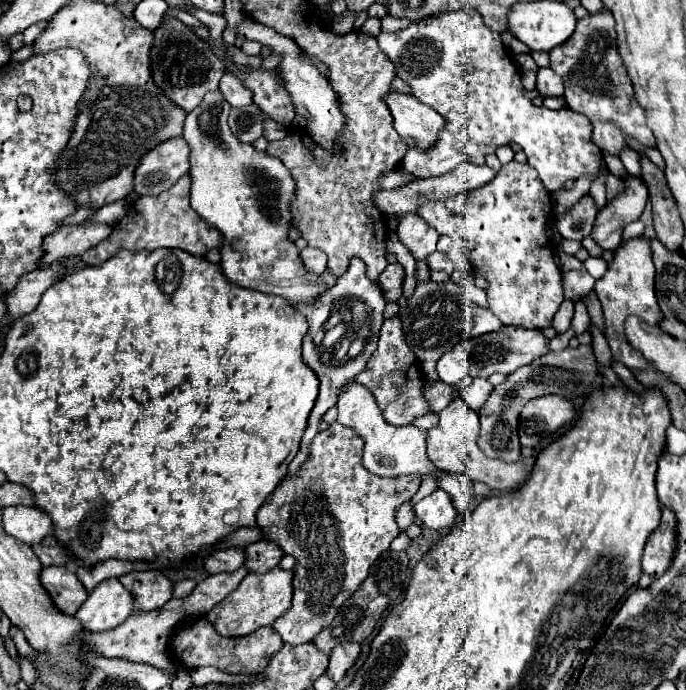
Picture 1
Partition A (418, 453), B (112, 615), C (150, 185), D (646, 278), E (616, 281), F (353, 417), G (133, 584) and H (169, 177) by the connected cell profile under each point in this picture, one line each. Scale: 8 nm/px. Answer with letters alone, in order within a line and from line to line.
A F
B
C H
D E
G

